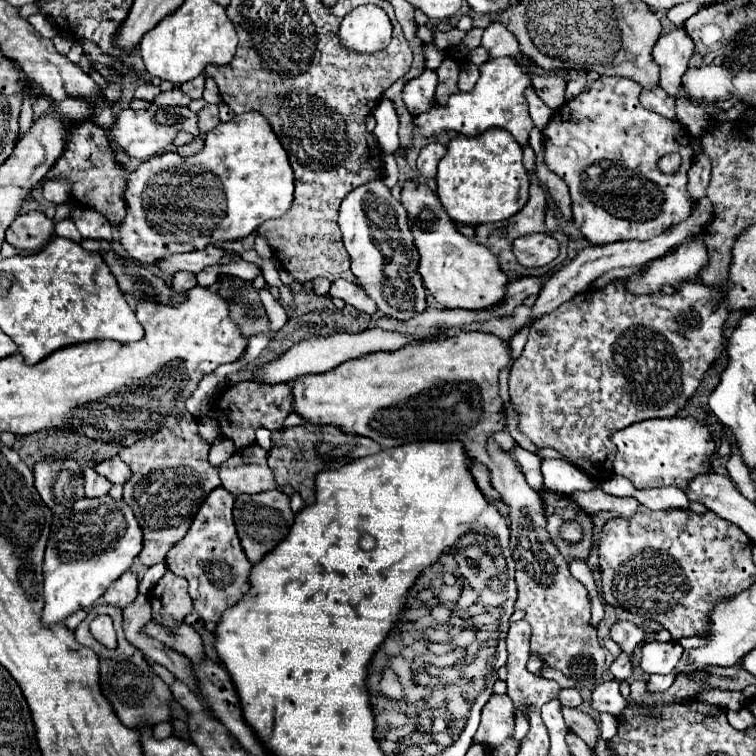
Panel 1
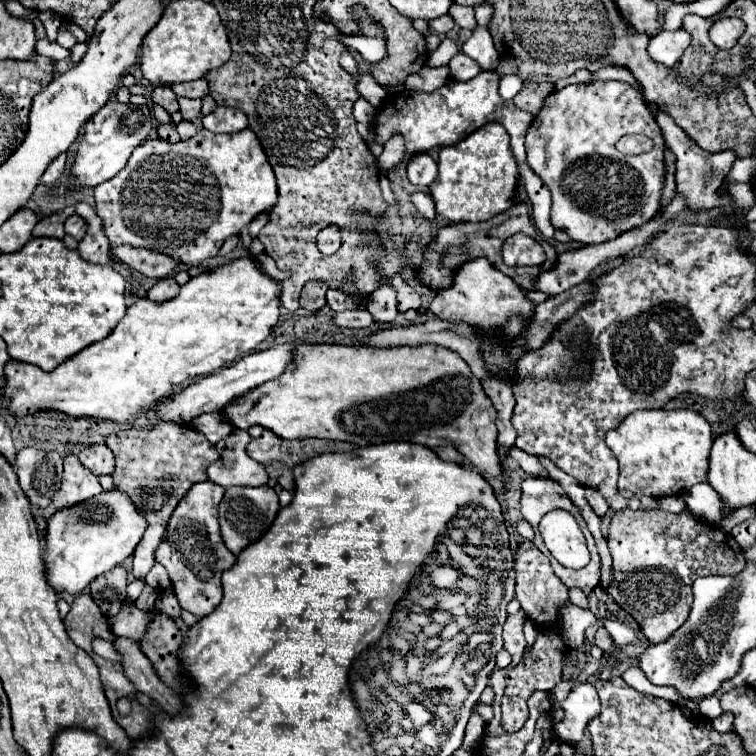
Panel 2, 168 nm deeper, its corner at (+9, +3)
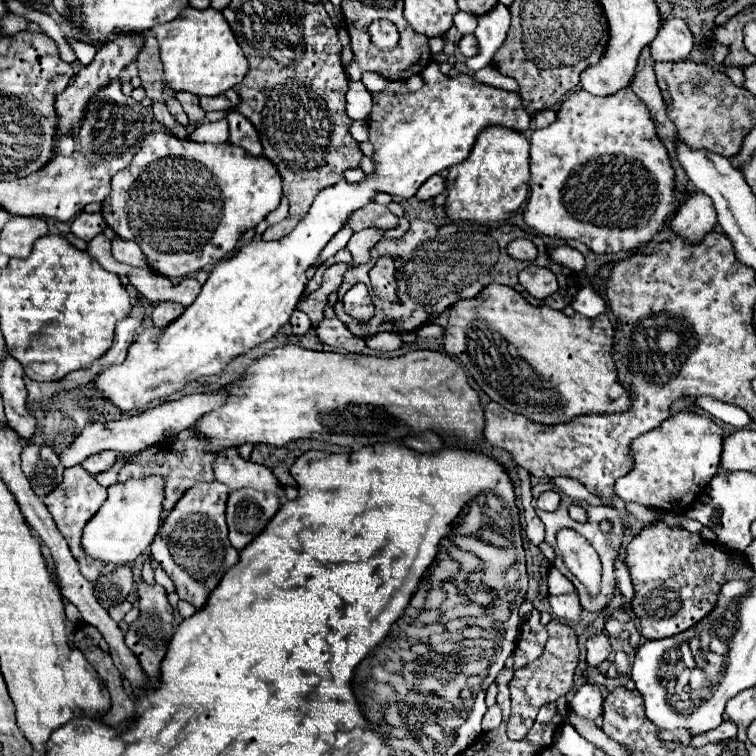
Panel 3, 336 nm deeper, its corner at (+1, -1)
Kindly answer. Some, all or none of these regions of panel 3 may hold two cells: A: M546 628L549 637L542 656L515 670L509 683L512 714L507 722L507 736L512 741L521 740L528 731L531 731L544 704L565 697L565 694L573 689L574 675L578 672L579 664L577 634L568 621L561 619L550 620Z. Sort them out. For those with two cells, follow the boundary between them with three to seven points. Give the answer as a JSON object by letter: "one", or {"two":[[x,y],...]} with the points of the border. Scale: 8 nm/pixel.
{"A":"one"}

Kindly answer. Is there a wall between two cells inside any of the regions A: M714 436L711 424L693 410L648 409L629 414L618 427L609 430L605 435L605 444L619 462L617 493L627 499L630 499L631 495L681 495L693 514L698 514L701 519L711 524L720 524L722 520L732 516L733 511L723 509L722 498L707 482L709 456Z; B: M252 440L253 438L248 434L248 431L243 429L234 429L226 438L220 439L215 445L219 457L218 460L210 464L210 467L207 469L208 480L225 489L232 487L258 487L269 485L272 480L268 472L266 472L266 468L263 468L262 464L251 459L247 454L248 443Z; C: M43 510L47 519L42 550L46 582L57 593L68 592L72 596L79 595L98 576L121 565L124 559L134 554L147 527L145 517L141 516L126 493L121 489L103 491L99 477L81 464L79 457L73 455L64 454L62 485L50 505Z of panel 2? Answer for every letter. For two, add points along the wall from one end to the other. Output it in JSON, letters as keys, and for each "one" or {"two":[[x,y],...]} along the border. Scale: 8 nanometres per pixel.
{"A":{"two":[[706,482],[700,481],[695,483],[688,487],[681,495]]},"B":"one","C":{"two":[[103,491],[78,503],[62,507],[47,519]]}}

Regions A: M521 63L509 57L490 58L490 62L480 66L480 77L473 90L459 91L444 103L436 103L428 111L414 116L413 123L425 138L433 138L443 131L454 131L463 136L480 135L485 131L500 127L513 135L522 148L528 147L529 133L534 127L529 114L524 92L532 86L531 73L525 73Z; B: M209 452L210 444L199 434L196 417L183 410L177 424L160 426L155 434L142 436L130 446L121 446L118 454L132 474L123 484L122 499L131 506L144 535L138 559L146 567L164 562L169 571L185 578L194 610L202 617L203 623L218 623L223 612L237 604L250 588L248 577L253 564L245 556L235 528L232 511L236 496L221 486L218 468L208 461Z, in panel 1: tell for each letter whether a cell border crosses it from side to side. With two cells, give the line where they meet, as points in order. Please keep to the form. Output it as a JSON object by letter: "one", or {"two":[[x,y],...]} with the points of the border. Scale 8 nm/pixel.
{"A":"one","B":{"two":[[220,486],[217,486],[204,499],[186,533],[166,553],[164,562]]}}

